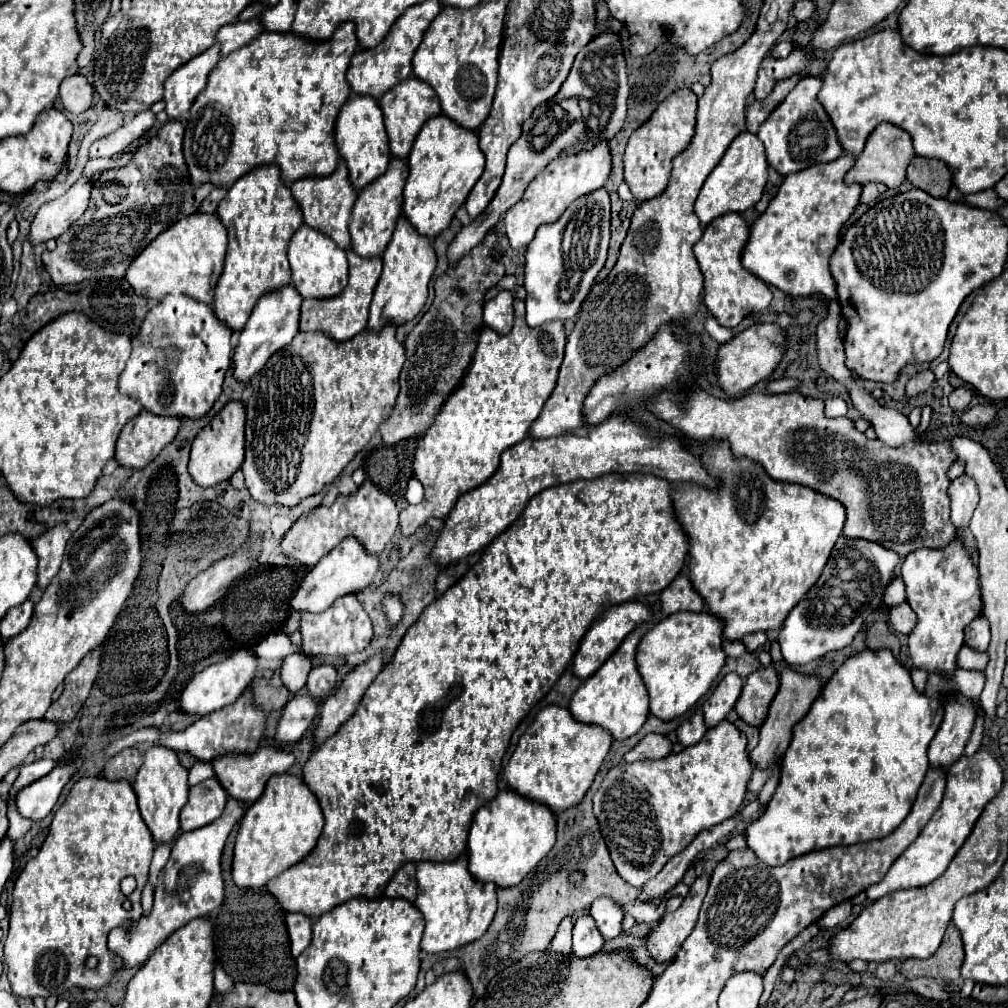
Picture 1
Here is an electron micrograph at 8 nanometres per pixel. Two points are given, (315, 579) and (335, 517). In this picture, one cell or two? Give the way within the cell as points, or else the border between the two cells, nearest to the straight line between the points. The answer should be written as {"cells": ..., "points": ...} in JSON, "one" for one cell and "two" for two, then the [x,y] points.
{"cells":"two","points":[[307,569],[317,565],[327,553],[330,553],[348,536],[358,537],[359,541],[362,541],[368,550],[382,555]]}

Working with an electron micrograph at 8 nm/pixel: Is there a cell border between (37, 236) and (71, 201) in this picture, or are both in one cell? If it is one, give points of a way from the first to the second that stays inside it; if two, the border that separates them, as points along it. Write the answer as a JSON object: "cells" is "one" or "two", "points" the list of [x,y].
{"cells":"one","points":[[40,228]]}

